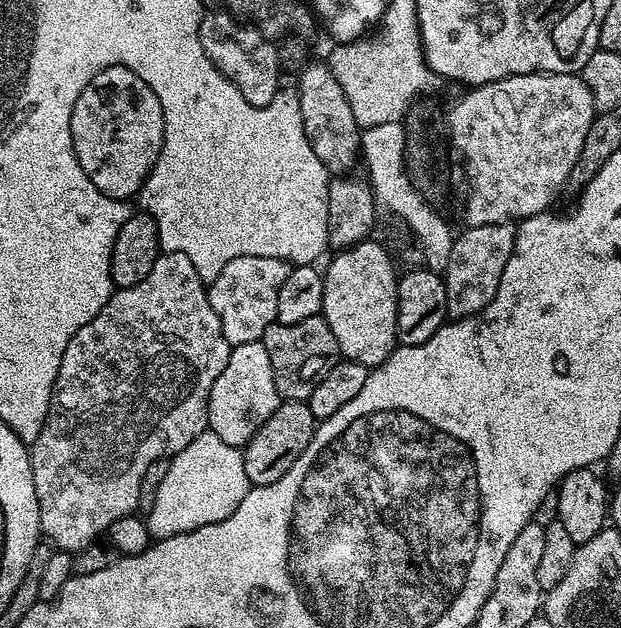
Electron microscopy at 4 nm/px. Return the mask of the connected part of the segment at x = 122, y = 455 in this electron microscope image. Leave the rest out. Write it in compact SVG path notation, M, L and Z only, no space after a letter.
M163 251L154 262L154 273L160 276L160 280L149 278L129 288L113 291L106 306L102 306L102 310L98 310L98 314L94 314L94 318L88 320L86 326L82 326L82 330L74 334L74 338L70 338L66 354L62 358L62 366L58 370L58 378L52 387L48 417L42 426L42 434L38 434L36 441L30 445L34 490L38 494L40 530L59 551L78 553L86 546L97 543L98 538L107 533L108 527L118 522L118 518L133 515L140 506L142 478L146 469L158 462L158 458L175 456L183 448L190 446L190 442L194 442L194 438L198 438L198 434L202 434L208 428L210 390L218 379L218 374L226 370L226 362L230 358L233 345L228 344L222 334L222 322L218 322L214 306L210 306L205 280L200 277L194 262L191 262L186 254L182 254L181 251Z

